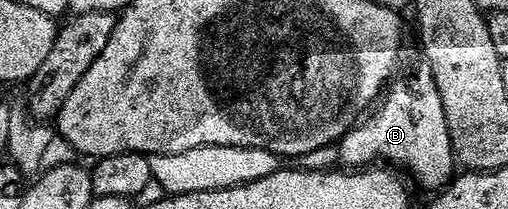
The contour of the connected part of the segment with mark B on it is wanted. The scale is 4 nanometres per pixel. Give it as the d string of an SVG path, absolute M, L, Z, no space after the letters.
M420 66L417 72L401 80L400 77L393 79L386 92L379 107L340 139L340 164L348 170L364 170L384 162L380 160L389 160L393 169L405 168L418 183L436 188L432 190L443 189L453 179L458 161L450 142L446 110L442 110L442 94L438 82L434 82L434 74L427 66Z

